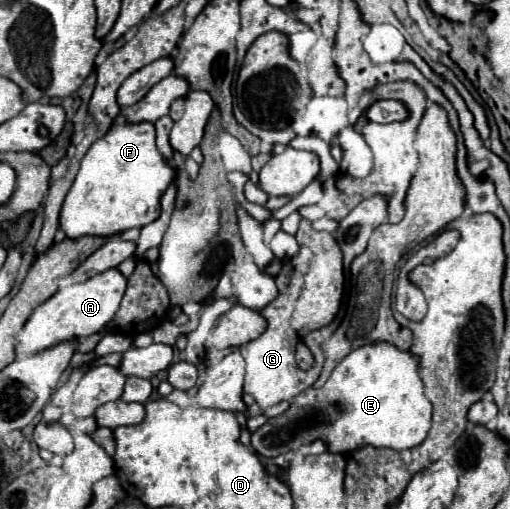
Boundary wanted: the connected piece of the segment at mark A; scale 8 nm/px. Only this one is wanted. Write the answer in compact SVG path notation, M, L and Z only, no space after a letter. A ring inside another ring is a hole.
M107 269L105 273L99 273L97 277L91 277L81 283L71 283L69 277L71 275L60 281L57 293L45 303L41 303L25 323L23 331L17 335L17 355L37 353L59 341L101 331L117 313L127 285L127 279L119 269Z

